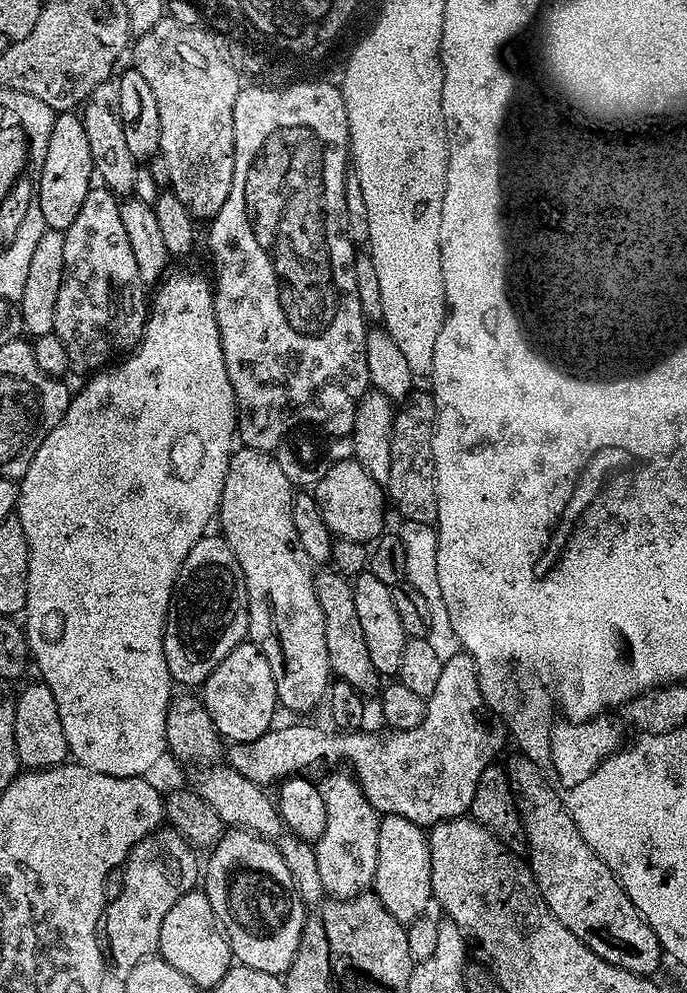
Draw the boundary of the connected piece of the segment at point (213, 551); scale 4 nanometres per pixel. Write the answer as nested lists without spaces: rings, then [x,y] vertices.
[[[206,534],[198,542],[194,542],[194,550],[186,554],[186,562],[182,562],[172,591],[172,601],[168,603],[168,616],[164,619],[166,666],[177,685],[203,685],[218,662],[222,662],[222,658],[226,658],[226,654],[230,654],[234,646],[245,643],[248,636],[248,595],[242,566],[238,566],[238,558],[234,558],[234,550],[230,550],[223,535],[212,535]]]

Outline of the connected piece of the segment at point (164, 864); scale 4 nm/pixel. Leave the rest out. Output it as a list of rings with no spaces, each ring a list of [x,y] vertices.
[[[171,826],[157,828],[132,848],[122,868],[124,889],[118,898],[105,903],[99,931],[107,959],[120,974],[134,970],[138,962],[153,959],[159,953],[162,918],[201,879],[202,864],[196,861],[196,854],[197,849],[189,840]]]

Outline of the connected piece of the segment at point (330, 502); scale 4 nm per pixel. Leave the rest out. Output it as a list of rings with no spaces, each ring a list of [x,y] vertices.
[[[347,459],[340,460],[337,464],[329,463],[327,465],[325,473],[322,474],[314,487],[316,505],[318,510],[322,510],[322,518],[326,522],[326,526],[332,531],[333,537],[350,538],[354,542],[367,545],[369,542],[376,541],[385,531],[384,504],[386,508],[386,492],[380,483],[374,478],[370,478],[370,474],[366,474],[366,470],[356,459]]]

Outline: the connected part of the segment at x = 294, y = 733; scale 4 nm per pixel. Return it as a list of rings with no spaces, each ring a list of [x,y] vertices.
[[[467,654],[455,656],[450,660],[446,660],[442,666],[442,675],[438,677],[438,687],[434,689],[434,694],[427,697],[428,709],[426,710],[426,718],[422,718],[422,726],[418,726],[414,730],[406,730],[405,732],[394,732],[391,730],[383,730],[384,732],[368,732],[369,730],[361,730],[358,732],[342,732],[337,734],[335,731],[327,730],[323,732],[320,728],[315,728],[312,724],[288,724],[285,728],[279,726],[273,727],[266,734],[262,734],[258,738],[254,738],[250,742],[242,742],[241,744],[232,744],[229,752],[226,752],[226,764],[228,767],[238,770],[238,774],[242,774],[246,778],[250,778],[254,783],[261,786],[275,785],[277,782],[283,782],[289,776],[303,776],[305,780],[313,782],[319,781],[328,775],[329,772],[339,769],[341,766],[347,765],[357,782],[362,786],[362,790],[366,794],[366,798],[370,802],[370,806],[374,806],[377,812],[386,816],[401,816],[402,818],[410,818],[410,822],[421,826],[431,826],[433,824],[443,824],[445,822],[456,822],[467,812],[473,811],[476,803],[476,793],[480,791],[482,785],[489,779],[488,771],[495,766],[500,760],[500,744],[496,741],[496,736],[490,729],[484,725],[484,720],[480,717],[480,712],[484,708],[484,695],[480,692],[480,683],[476,677],[476,667],[473,666],[472,660]]]

